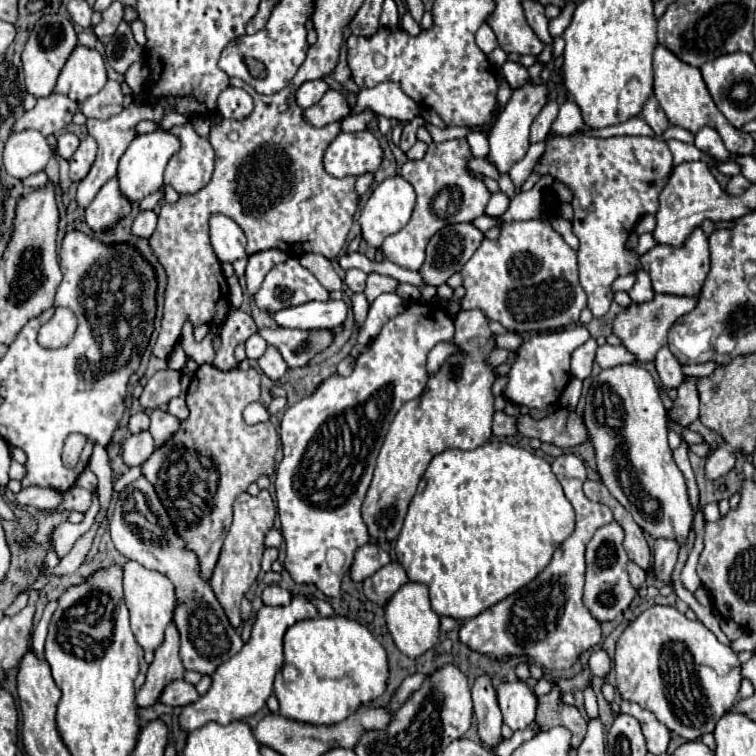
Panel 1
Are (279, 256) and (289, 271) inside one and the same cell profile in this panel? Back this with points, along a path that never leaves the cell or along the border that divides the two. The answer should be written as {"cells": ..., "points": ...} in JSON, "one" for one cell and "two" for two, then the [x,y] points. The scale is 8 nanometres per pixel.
{"cells":"two","points":[[254,296],[263,284],[267,273],[276,264],[284,263],[288,258]]}

